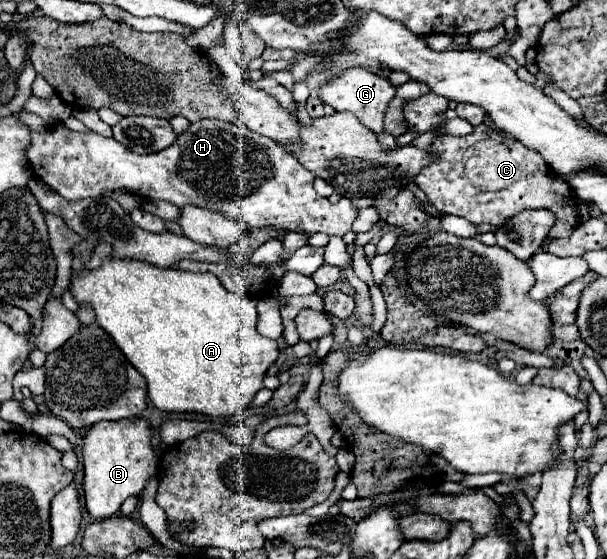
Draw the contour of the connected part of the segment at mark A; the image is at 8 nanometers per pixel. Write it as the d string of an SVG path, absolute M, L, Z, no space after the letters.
M109 256L109 258L105 258L101 262L99 268L77 272L71 278L69 290L77 298L79 306L87 304L87 306L91 306L95 310L97 324L113 338L113 342L121 348L121 352L127 356L127 360L145 376L149 398L159 410L167 410L167 412L201 412L201 414L207 414L212 419L234 416L237 412L241 412L243 408L247 408L249 402L253 400L253 396L263 388L263 376L265 376L267 368L279 356L277 342L261 336L257 332L257 328L255 328L257 326L257 300L251 298L251 296L239 296L239 294L233 294L233 292L225 290L221 286L221 282L213 274L195 274L195 272L185 272L185 270L177 270L177 268L159 268L155 264L147 264L147 262L139 262L139 260L127 260L127 258L115 260L115 258Z

